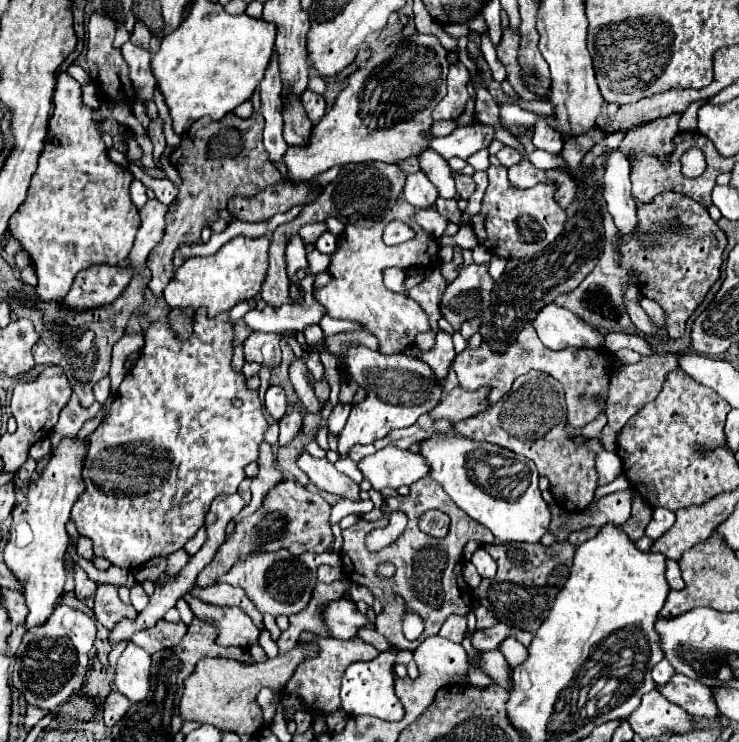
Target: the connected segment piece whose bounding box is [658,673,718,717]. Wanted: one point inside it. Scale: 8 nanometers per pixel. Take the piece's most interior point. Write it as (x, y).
(693, 696)

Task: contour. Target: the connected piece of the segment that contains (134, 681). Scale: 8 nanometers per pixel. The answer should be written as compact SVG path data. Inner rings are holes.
M128 641L124 653L116 665L116 687L122 695L126 695L132 703L138 703L146 697L150 679L150 655Z

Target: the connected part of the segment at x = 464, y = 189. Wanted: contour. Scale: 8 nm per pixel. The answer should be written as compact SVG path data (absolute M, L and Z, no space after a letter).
M459 175L455 178L455 182L460 183L460 181L466 181L462 187L458 187L460 197L462 199L470 199L470 195L476 191L476 183L474 183L474 179L472 179L470 175Z

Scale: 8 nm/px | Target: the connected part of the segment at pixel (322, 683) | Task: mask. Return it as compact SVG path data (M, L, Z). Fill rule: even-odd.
M304 631L300 635L300 643L302 647L314 641L316 643L316 655L314 657L306 657L294 671L294 675L290 677L290 681L286 683L286 693L290 697L298 697L302 699L302 703L306 705L306 709L310 713L320 713L320 715L330 715L334 711L340 709L340 683L342 683L342 675L346 671L348 665L356 663L356 661L372 661L374 657L378 657L378 649L368 645L366 641L354 637L348 641L342 639L334 639L334 637L320 637L314 635L310 631Z

